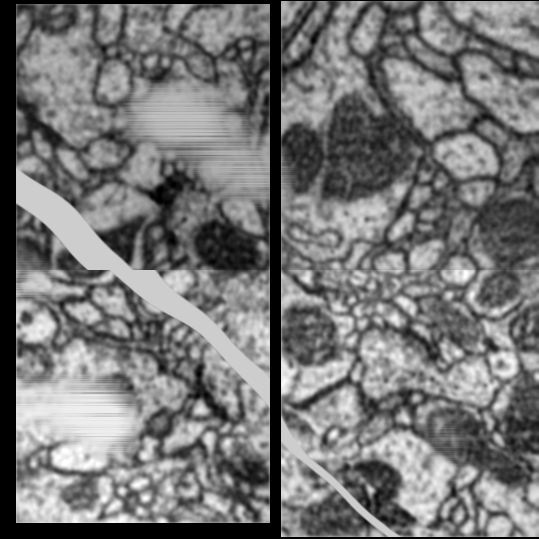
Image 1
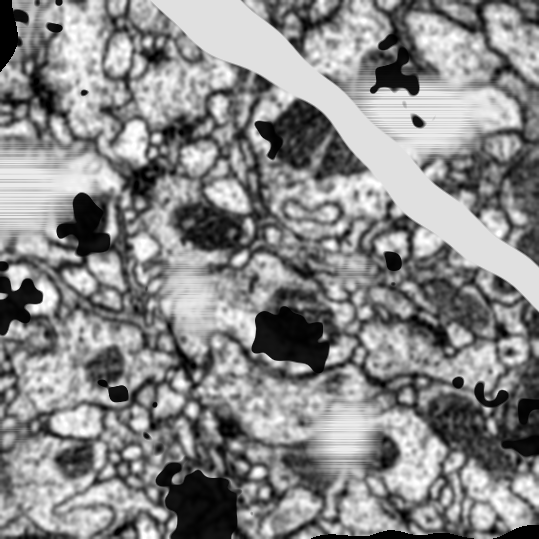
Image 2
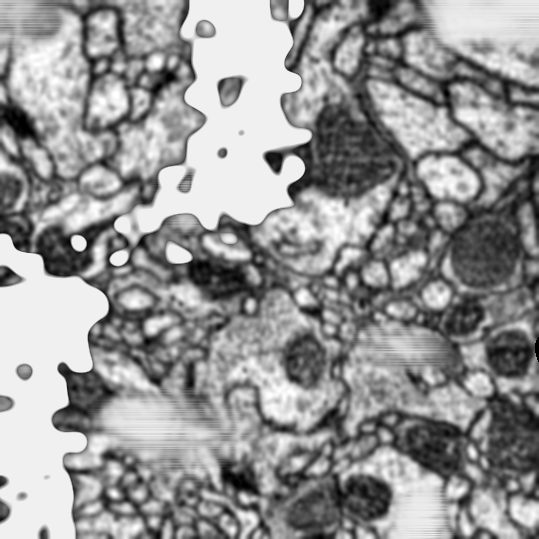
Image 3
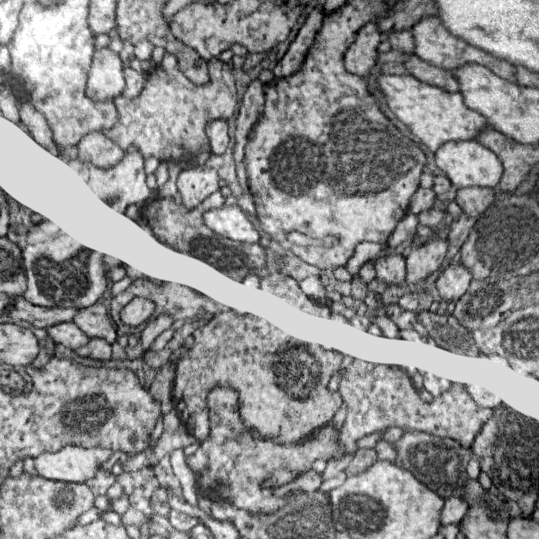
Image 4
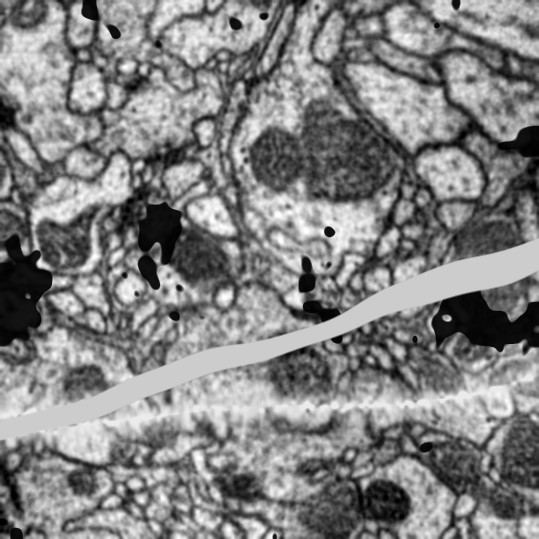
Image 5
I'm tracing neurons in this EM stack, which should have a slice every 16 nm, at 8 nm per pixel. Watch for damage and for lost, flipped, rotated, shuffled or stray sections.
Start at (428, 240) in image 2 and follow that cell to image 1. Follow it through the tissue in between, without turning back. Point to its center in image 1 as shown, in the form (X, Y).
(424, 256)

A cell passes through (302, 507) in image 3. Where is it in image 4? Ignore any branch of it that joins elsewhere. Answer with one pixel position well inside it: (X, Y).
(304, 528)

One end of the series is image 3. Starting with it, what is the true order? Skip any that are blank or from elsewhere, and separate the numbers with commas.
3, 4, 5, 1, 2

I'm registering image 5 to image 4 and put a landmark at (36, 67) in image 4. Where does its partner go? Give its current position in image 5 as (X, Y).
(18, 85)

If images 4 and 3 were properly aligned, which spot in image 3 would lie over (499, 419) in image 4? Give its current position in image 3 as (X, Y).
(494, 408)

